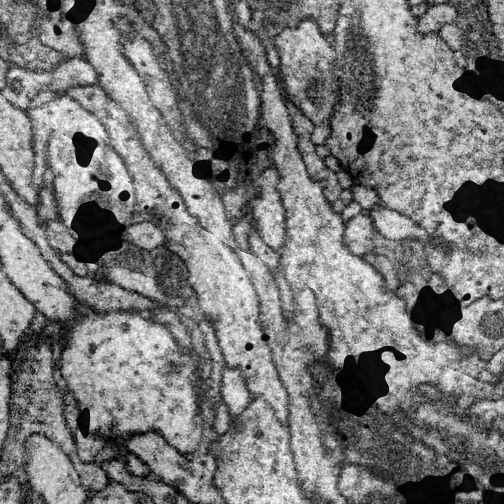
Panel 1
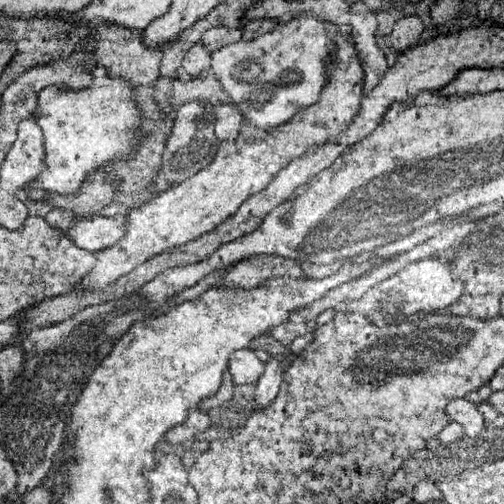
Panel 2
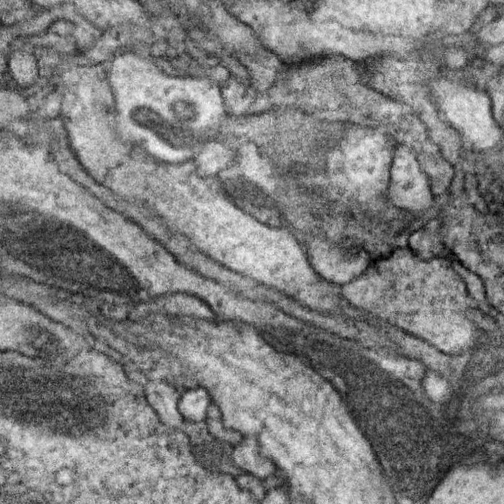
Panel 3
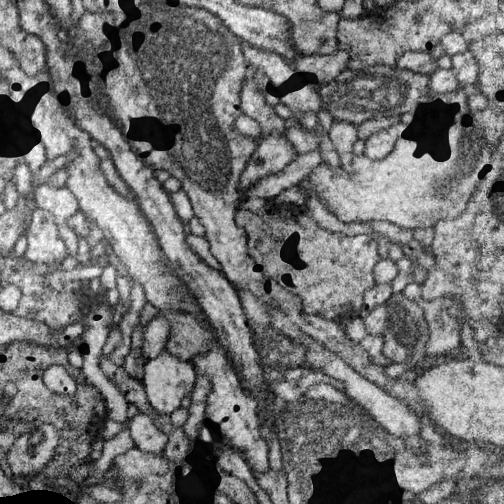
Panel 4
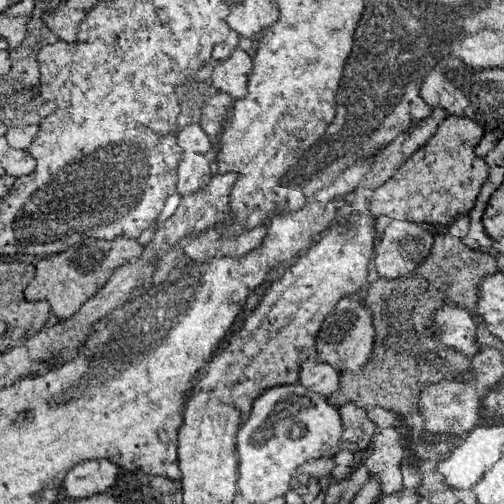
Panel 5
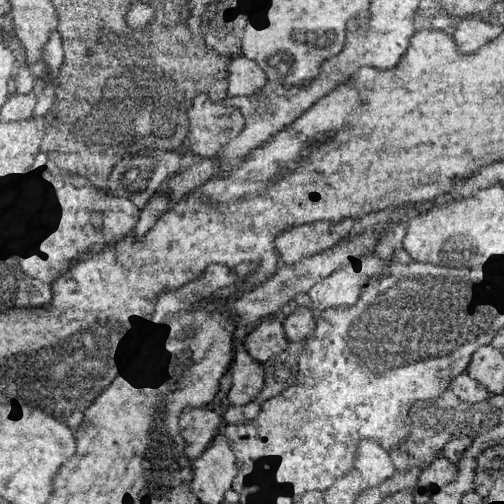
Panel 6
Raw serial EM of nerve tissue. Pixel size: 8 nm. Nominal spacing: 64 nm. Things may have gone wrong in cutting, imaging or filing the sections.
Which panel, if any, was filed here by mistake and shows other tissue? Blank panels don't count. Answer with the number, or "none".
4

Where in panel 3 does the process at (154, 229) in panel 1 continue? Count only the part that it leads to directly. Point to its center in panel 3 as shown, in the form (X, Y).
(213, 156)

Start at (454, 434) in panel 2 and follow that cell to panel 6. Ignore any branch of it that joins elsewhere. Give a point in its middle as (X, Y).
(471, 391)

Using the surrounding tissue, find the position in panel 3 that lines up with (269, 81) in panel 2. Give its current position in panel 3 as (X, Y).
(163, 120)

